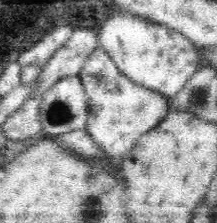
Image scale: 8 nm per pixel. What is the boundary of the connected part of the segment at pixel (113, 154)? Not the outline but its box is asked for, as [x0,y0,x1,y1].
[79,45,171,158]

